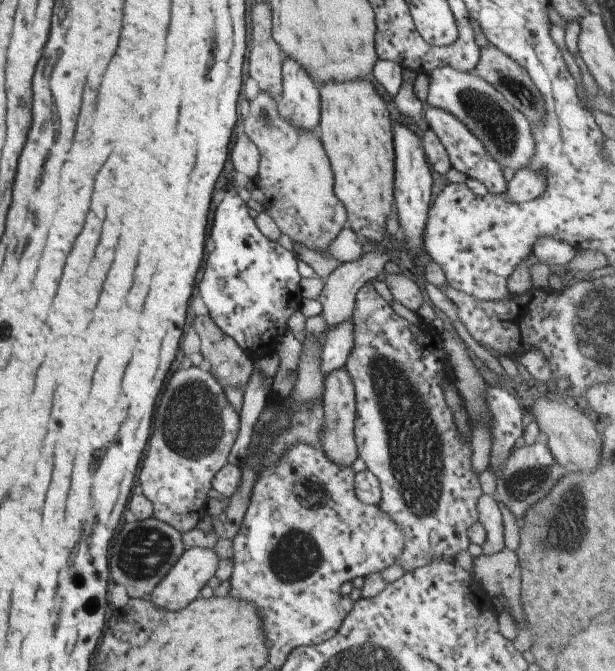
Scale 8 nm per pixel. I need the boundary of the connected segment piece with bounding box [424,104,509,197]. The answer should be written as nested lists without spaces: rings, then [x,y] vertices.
[[[425,104],[425,121],[429,127],[440,137],[445,149],[449,154],[451,166],[464,172],[468,178],[475,178],[485,184],[490,193],[494,195],[506,196],[507,184],[503,169],[485,150],[483,144],[458,120],[445,110],[430,107]]]

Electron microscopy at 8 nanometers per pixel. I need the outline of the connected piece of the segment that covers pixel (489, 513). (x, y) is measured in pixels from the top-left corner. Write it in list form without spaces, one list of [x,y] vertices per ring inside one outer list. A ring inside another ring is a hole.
[[[483,494],[477,502],[479,521],[486,529],[487,537],[481,546],[483,553],[491,555],[504,548],[504,524],[500,503],[492,495]]]

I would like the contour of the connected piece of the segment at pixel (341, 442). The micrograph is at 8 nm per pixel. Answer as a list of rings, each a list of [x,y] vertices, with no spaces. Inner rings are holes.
[[[340,367],[325,376],[323,385],[325,426],[323,427],[323,437],[319,445],[320,449],[336,464],[351,465],[358,456],[354,434],[356,401],[352,377],[349,375],[346,367]]]

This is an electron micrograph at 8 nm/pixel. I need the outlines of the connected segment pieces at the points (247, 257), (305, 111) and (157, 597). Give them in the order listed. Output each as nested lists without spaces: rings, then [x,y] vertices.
[[[229,187],[225,190],[224,197],[214,210],[214,222],[210,230],[214,249],[208,252],[198,292],[222,332],[230,335],[240,348],[250,353],[255,347],[262,345],[268,336],[281,335],[288,330],[288,319],[300,310],[303,297],[300,289],[302,277],[298,273],[295,252],[290,252],[279,243],[264,237],[248,209],[246,203],[240,199],[237,189]]]
[[[292,58],[284,60],[283,91],[278,98],[279,113],[306,130],[317,130],[321,111],[321,94],[308,72]]]
[[[185,549],[178,562],[151,592],[150,600],[159,607],[177,611],[196,599],[208,580],[215,576],[219,558],[214,549]]]

